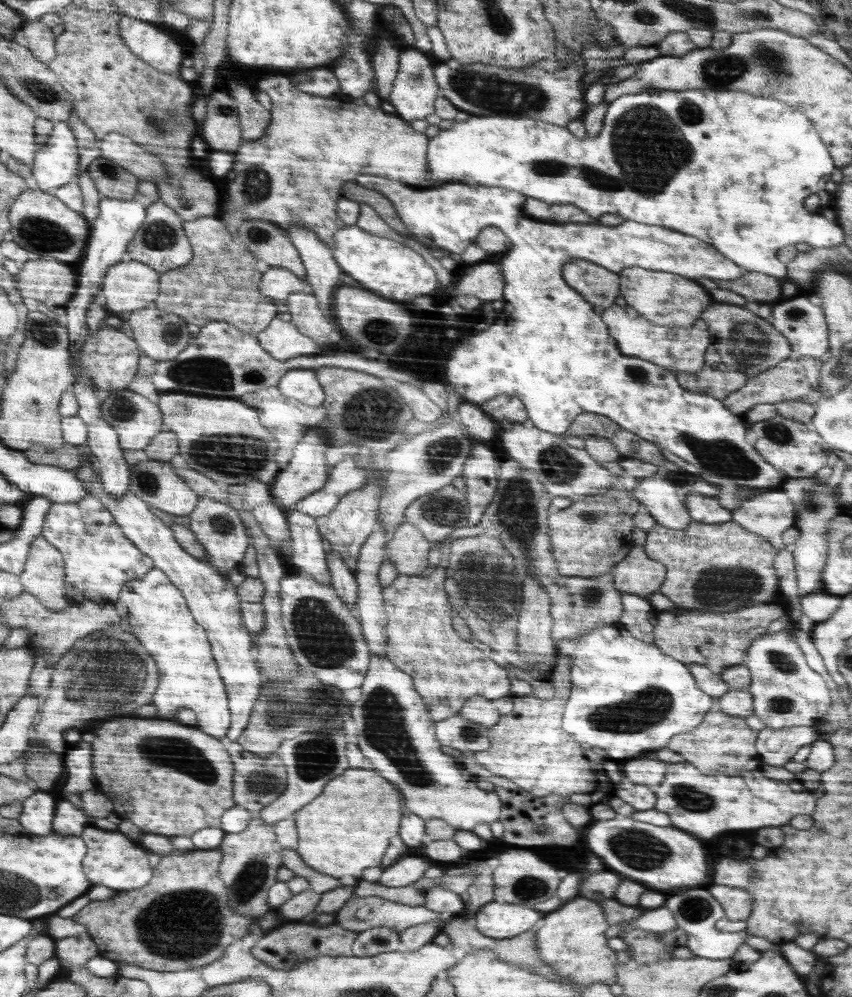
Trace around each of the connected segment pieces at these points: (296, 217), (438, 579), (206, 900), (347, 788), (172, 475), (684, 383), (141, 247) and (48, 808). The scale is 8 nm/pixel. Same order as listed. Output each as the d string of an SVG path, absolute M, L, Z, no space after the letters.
M405 47L399 54L397 77L393 82L390 96L390 102L394 109L396 109L395 114L386 113L380 108L369 108L367 105L356 106L356 104L352 102L352 99L346 97L342 93L325 97L302 92L301 89L296 88L296 86L292 84L291 80L285 73L275 72L274 76L264 77L259 81L255 89L265 92L271 98L272 109L269 111L271 113L271 121L266 127L266 134L263 134L262 138L256 139L254 142L250 141L242 143L241 150L234 153L235 161L233 162L233 168L234 172L236 172L236 178L232 180L230 188L226 188L226 190L228 190L228 196L224 196L226 200L223 199L223 203L220 205L219 213L228 217L228 214L231 214L231 212L240 210L240 212L242 212L242 219L236 221L237 224L240 224L242 221L248 219L270 221L282 228L289 228L289 226L293 226L293 224L295 224L295 226L301 226L306 230L314 232L314 234L318 236L318 238L328 248L333 250L332 246L333 242L335 242L335 234L337 234L338 230L341 230L343 225L346 225L339 219L337 212L338 202L339 198L342 196L342 186L344 186L344 182L348 182L348 180L355 180L355 178L361 174L370 174L385 176L390 180L402 180L403 183L415 184L416 186L420 186L420 184L434 184L434 182L430 182L433 178L429 178L429 174L427 174L427 168L429 167L428 136L426 136L425 133L416 132L411 127L412 121L425 119L426 116L430 116L430 114L434 114L436 112L436 100L438 96L440 96L440 85L437 83L437 80L434 80L434 75L435 74L432 74L432 64L430 64L430 60L428 60L428 54L424 56L422 51L410 50Z
M441 563L428 576L399 574L390 586L382 590L387 612L387 659L398 668L410 672L410 676L414 676L414 682L418 682L415 687L427 704L434 722L457 714L465 706L468 698L484 697L492 701L510 694L507 670L498 666L494 658L488 660L480 649L474 648L471 642L462 640L452 628L452 605L445 588L445 580L448 578L445 568L446 563Z
M220 849L164 856L144 888L116 889L111 899L90 901L71 920L84 924L86 930L90 926L88 934L94 936L95 942L98 940L102 958L113 960L118 969L127 964L144 964L142 960L148 954L162 956L164 960L184 960L178 966L144 964L150 970L176 972L206 966L222 958L231 944L244 939L256 920L231 909L227 886L220 877L223 859Z
M348 767L328 781L320 796L294 814L298 835L295 852L306 866L310 864L322 874L339 879L360 876L364 868L380 866L390 838L398 834L402 810L406 810L402 800L398 788L376 770Z
M144 458L134 463L130 471L129 490L134 496L141 497L156 512L164 511L176 516L186 516L196 510L198 495L193 488L168 463Z
M707 365L696 374L678 371L674 374L682 388L709 394L721 401L729 394L740 390L742 386L746 386L746 382L748 382L746 374L742 374L742 372L728 371L724 368L715 370Z
M162 201L152 203L149 207L146 207L142 226L140 226L134 238L128 243L125 252L127 260L137 260L150 265L158 272L163 272L163 274L190 264L193 258L193 248L190 248L189 237L185 232L184 224L185 221L169 205L164 204Z
M38 790L24 800L22 814L18 816L18 823L29 835L46 836L55 833L54 818L56 802L48 791Z

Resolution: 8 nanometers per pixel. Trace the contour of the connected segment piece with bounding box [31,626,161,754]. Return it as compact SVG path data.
M118 626L92 632L84 639L77 640L75 646L63 654L53 666L51 683L40 705L38 716L40 722L32 727L31 738L33 742L37 742L37 746L43 746L58 754L65 754L70 746L64 741L64 732L75 728L86 733L84 726L110 718L110 706L112 706L112 718L118 718L118 716L132 714L136 708L144 704L151 704L160 683L160 676L156 661L149 655L137 636L131 632L122 631Z

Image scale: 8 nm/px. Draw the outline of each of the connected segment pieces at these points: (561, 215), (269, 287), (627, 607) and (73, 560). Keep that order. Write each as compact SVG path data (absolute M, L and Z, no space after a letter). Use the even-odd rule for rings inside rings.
M530 197L526 203L526 212L537 220L550 221L554 223L578 223L588 224L592 222L593 216L578 208L575 204L556 204Z
M270 267L262 276L259 289L272 304L283 308L289 294L303 290L304 281L287 268Z
M634 594L621 595L624 604L624 611L621 614L620 622L628 626L638 640L654 642L653 626L649 621L650 616L655 614L653 606L648 598Z
M86 495L78 502L54 503L46 515L41 535L62 555L65 562L64 595L69 604L86 601L114 603L118 600L122 587L131 580L142 578L151 568L153 560L135 547L122 533L121 527L113 521L111 512L95 496Z

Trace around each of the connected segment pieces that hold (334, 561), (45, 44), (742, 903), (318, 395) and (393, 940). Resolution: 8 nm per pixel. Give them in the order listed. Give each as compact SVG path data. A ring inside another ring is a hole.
M334 549L326 555L326 564L329 567L331 585L334 592L347 604L351 611L356 611L357 601L357 580L354 572L345 566L344 560L341 559L339 552Z
M28 20L24 28L21 28L26 37L27 48L43 63L48 64L55 56L55 38L51 28L41 20Z
M714 884L709 893L721 904L725 917L745 921L753 909L753 896L743 888Z
M295 369L283 375L278 390L288 398L312 407L322 407L326 389L312 369Z
M378 926L378 928L360 931L360 934L353 940L351 951L354 956L376 956L399 950L400 942L398 932L386 926Z

